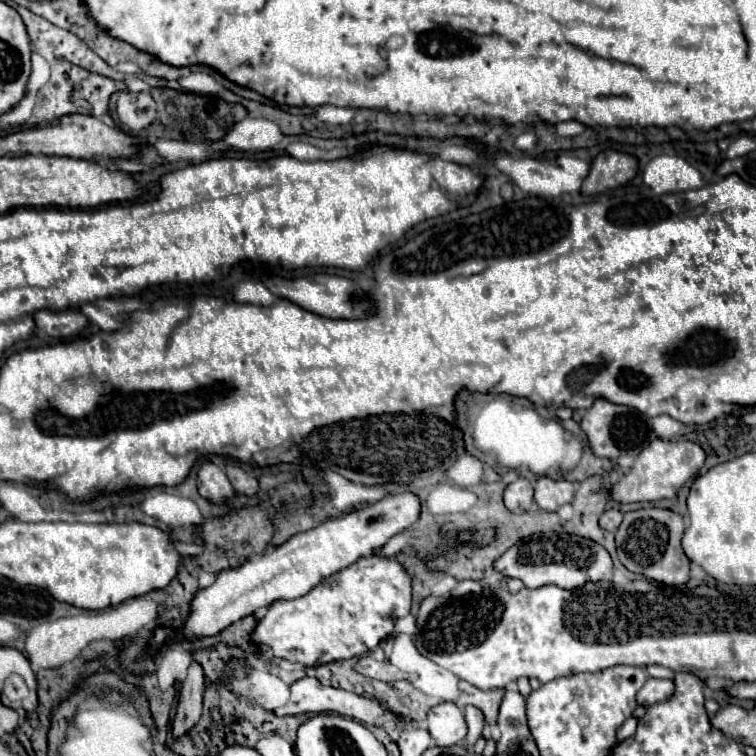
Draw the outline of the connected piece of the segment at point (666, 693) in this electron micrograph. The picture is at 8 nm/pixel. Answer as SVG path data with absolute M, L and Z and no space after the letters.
M648 677L644 687L638 691L638 705L650 707L662 701L668 701L674 695L674 681L672 679L654 679Z

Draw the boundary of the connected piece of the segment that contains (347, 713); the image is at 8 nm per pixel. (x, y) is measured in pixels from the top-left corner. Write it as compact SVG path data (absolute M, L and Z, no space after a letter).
M304 677L300 681L296 681L290 687L290 699L288 699L288 703L284 707L276 709L274 713L278 717L284 717L284 715L300 715L300 713L336 713L336 715L344 715L344 717L358 719L358 721L368 723L368 725L380 725L386 719L396 719L380 701L366 699L366 697L360 697L356 693L348 693L348 691L342 691L342 689L324 687L314 677Z

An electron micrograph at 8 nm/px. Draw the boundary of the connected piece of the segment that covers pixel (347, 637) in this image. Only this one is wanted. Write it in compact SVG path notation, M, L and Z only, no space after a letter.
M378 555L362 557L350 567L328 577L328 581L316 585L316 589L312 589L308 595L292 601L276 601L276 605L270 605L268 613L258 621L258 625L250 633L250 643L270 647L274 657L288 659L292 663L302 663L306 667L326 665L330 661L346 661L376 649L394 631L396 621L410 613L410 603L410 577L404 573L400 563L382 559Z

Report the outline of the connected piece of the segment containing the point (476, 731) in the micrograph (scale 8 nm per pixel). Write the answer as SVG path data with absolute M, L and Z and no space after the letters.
M466 705L464 709L464 717L466 717L466 723L468 723L468 745L474 745L474 741L482 735L482 727L484 727L484 715L480 709L472 707L472 705Z

